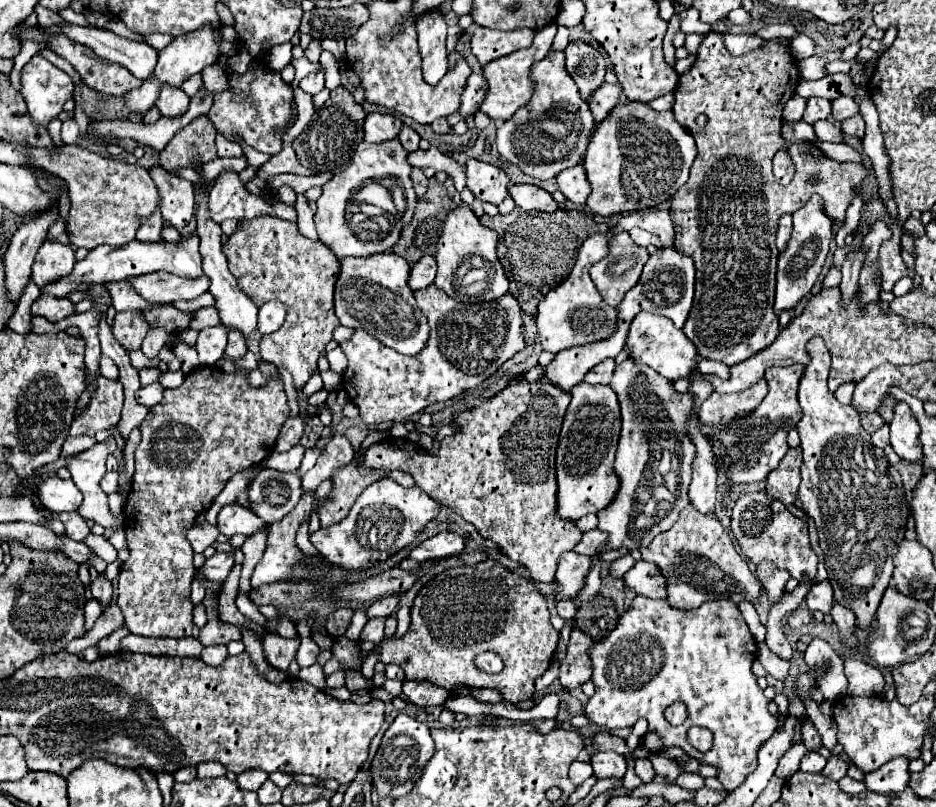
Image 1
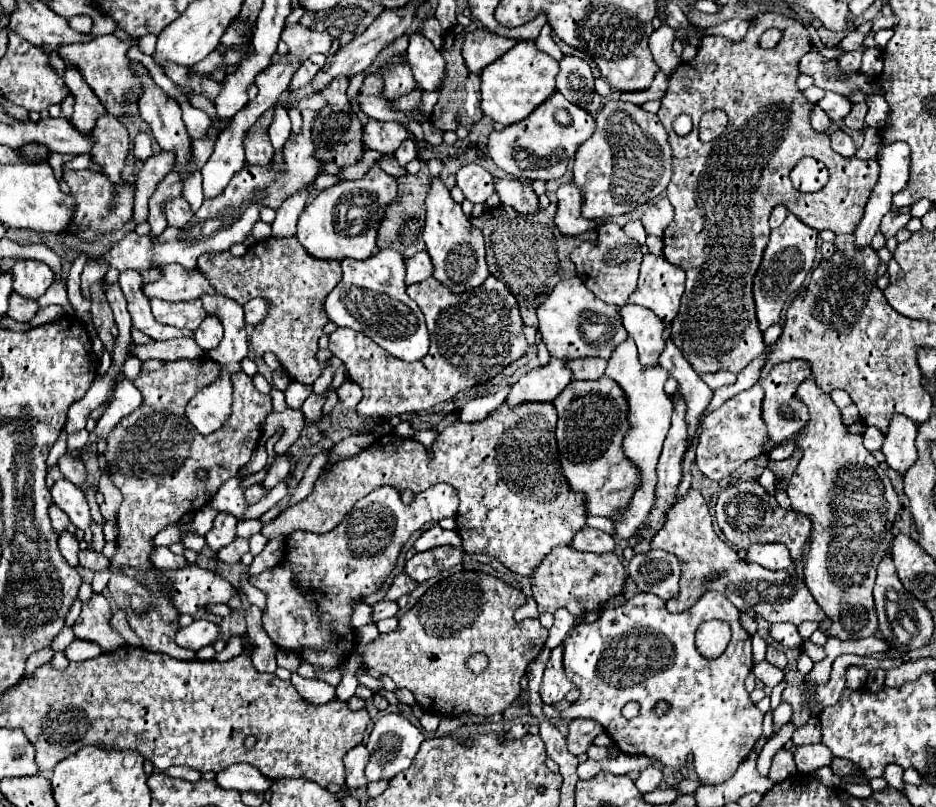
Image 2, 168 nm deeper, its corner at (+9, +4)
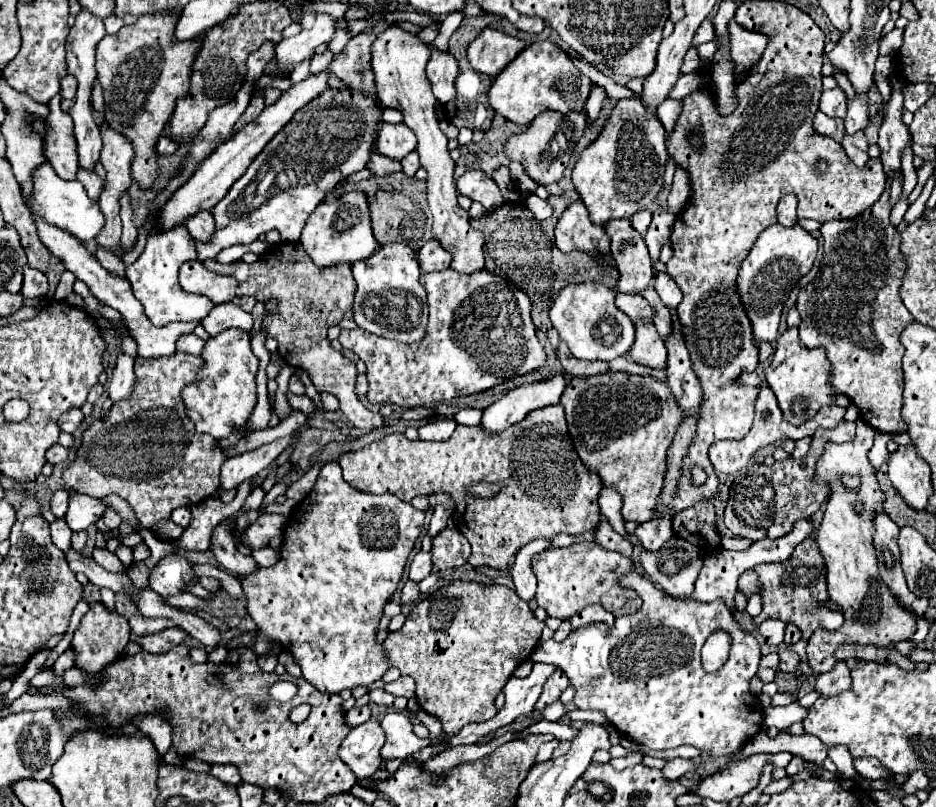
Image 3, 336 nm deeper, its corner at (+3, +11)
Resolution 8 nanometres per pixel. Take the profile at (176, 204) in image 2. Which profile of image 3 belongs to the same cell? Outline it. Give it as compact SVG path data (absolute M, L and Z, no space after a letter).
M199 212L199 216L193 216L191 220L187 220L185 226L191 238L197 242L209 242L215 232L215 220L211 212Z

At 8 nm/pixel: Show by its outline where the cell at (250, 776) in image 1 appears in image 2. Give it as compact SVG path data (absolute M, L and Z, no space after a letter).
M237 763L219 771L215 781L221 787L237 791L267 791L267 787L271 787L271 779L265 779L265 775L261 775L261 771L249 763Z

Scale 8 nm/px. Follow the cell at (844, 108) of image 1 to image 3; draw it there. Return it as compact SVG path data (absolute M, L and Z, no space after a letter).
M841 88L823 90L819 110L831 118L843 118L847 114L847 96Z

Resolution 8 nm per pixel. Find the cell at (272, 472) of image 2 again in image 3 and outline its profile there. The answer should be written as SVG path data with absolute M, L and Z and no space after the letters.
M262 487L255 488L247 497L244 505L241 507L241 509L234 515L235 520L238 518L238 516L243 512L247 510L258 510L263 499L265 497L265 492L262 489Z

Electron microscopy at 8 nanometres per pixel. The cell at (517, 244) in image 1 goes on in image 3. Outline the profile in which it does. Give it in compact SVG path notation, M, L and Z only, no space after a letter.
M577 190L563 192L561 196L549 196L549 204L553 206L553 216L547 220L535 220L531 212L523 204L503 204L499 210L485 214L479 220L471 220L471 226L485 236L485 268L489 272L495 272L497 276L503 276L511 280L517 288L527 292L533 304L533 324L537 330L549 330L551 320L549 320L549 308L555 300L555 296L567 286L567 284L581 284L581 282L601 282L607 288L615 290L619 272L613 268L603 266L601 262L591 260L585 252L569 252L563 254L555 248L555 238L553 238L553 228L555 222L561 218L563 210L571 202L579 198Z

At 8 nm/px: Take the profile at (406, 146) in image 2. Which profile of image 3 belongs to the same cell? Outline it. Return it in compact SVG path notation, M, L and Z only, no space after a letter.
M417 152L407 154L407 156L401 160L401 166L403 166L403 172L405 172L407 176L415 176L415 172L419 170L419 154L417 154Z

